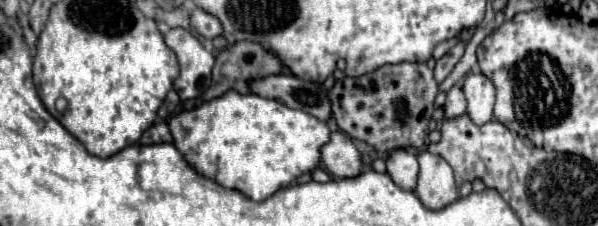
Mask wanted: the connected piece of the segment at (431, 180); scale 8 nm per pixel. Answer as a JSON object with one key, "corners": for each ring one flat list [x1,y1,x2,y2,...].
{"corners":[[419,154,419,184,417,198,429,210,441,210,459,198,451,166,437,154]]}

